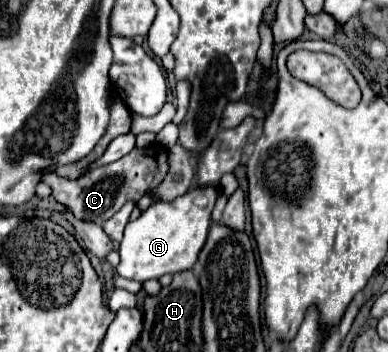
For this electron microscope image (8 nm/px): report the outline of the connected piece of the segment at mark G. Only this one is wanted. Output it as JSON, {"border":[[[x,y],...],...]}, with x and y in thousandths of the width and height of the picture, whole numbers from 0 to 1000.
{"border":[[[508,531],[487,537],[477,554],[436,571],[436,577],[394,577],[379,599],[369,599],[348,628],[327,634],[317,685],[307,696],[312,747],[302,759],[307,781],[343,798],[379,798],[410,793],[430,776],[482,770],[503,753],[513,713],[528,696],[539,639],[544,639],[544,599],[559,565],[554,531]]]}

